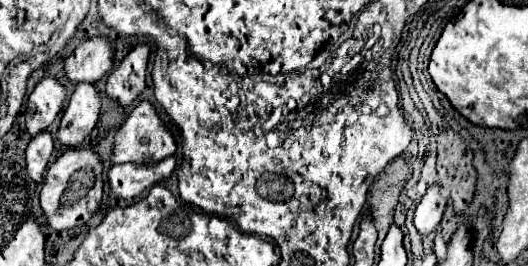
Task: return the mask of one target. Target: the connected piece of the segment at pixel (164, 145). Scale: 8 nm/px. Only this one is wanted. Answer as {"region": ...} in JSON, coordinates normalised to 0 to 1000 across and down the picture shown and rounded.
{"region":[[[267,380],[241,455],[225,477],[218,508],[218,560],[214,560],[214,613],[278,613],[278,605],[301,605],[320,583],[328,583],[335,560],[328,500],[316,485],[313,455],[301,440],[294,402],[282,380]]]}

